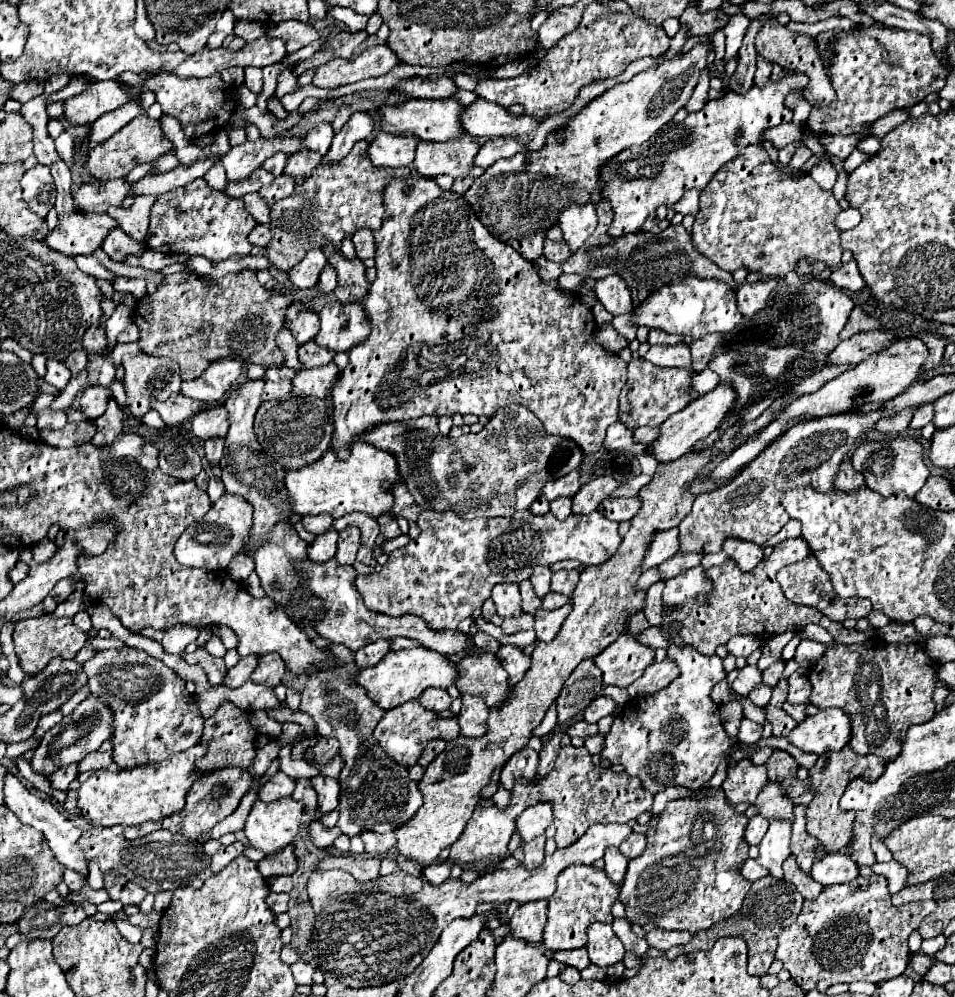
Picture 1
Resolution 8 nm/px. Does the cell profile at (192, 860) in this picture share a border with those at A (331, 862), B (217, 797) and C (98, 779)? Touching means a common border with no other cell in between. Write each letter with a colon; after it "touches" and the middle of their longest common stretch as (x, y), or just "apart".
A: apart
B: touches (181, 835)
C: touches (108, 826)

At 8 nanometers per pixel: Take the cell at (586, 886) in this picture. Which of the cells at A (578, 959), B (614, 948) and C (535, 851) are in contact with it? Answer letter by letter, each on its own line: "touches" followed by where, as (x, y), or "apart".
A: touches (570, 949)
B: touches (591, 924)
C: apart

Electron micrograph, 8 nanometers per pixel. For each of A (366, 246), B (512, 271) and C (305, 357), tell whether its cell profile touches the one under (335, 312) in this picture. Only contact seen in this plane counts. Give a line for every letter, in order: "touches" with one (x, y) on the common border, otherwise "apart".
A: apart
B: touches (369, 329)
C: touches (323, 347)

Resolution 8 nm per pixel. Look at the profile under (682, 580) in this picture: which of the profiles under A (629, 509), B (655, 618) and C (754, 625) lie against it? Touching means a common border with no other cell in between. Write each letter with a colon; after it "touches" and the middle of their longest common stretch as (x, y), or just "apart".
A: apart
B: touches (661, 596)
C: touches (693, 599)

